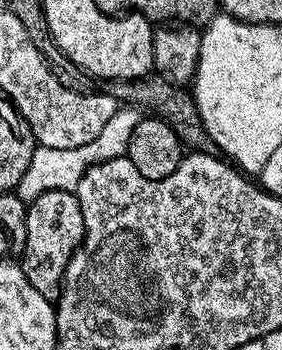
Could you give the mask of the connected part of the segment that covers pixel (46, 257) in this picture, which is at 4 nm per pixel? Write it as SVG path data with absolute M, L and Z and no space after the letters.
M48 190L40 198L29 201L27 208L28 238L20 263L28 282L44 294L44 298L57 301L62 291L62 279L66 273L72 254L82 245L86 233L84 210L77 195L71 190Z

